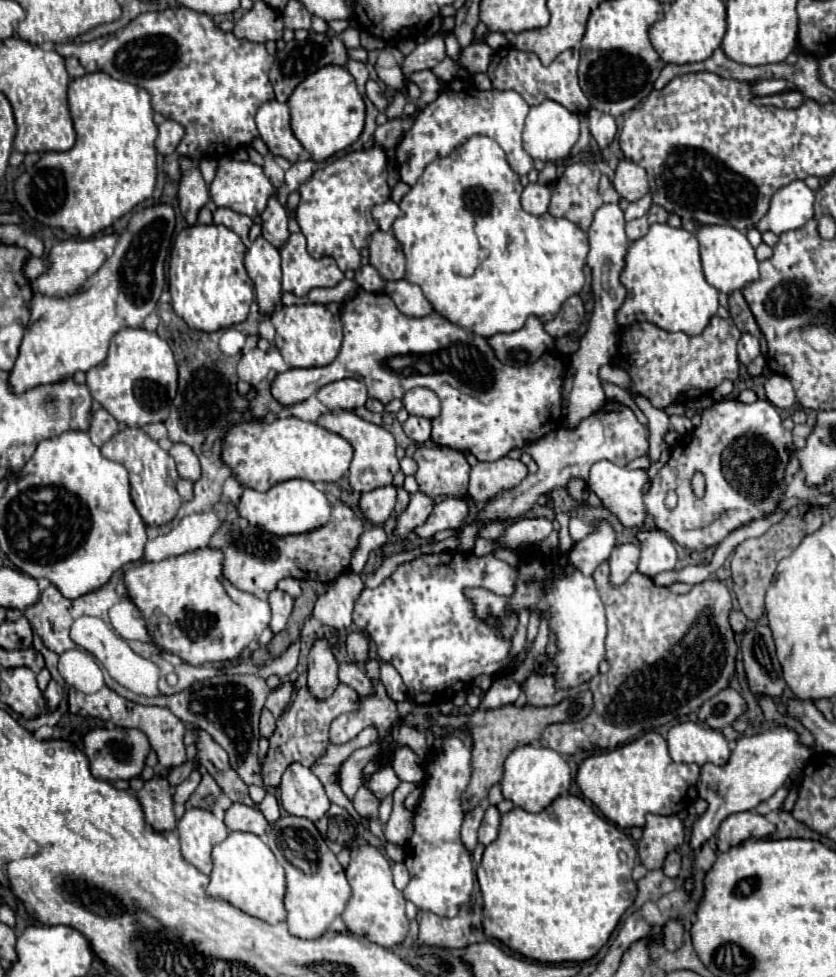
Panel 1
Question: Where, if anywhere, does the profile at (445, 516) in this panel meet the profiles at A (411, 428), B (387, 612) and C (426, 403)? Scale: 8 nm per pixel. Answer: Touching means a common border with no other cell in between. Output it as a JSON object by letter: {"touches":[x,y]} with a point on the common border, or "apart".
{"A":"apart","B":"apart","C":"apart"}

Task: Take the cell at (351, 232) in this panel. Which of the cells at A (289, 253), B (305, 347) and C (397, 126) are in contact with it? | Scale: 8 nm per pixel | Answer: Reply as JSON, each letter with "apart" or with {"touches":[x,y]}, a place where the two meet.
{"A":{"touches":[321,256]},"B":"apart","C":{"touches":[380,146]}}

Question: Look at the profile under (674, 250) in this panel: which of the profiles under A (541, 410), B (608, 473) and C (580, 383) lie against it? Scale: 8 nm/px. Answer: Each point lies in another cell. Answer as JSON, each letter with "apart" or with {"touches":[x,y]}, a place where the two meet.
{"A":"apart","B":"apart","C":{"touches":[623,285]}}

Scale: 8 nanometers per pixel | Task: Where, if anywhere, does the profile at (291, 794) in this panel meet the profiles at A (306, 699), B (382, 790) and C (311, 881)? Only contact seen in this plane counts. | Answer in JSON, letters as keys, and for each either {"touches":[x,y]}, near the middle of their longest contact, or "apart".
{"A":{"touches":[288,766]},"B":"apart","C":{"touches":[302,816]}}

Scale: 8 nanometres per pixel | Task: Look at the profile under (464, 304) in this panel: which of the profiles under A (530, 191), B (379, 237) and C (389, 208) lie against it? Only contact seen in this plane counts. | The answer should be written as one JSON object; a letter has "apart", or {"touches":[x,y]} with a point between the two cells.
{"A":{"touches":[524,209]},"B":{"touches":[402,252]},"C":{"touches":[398,217]}}

